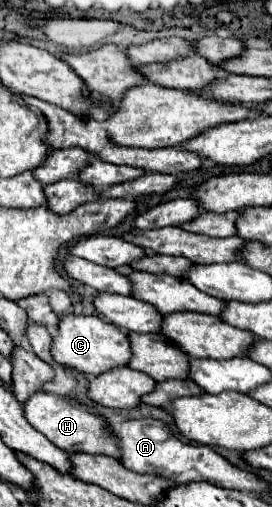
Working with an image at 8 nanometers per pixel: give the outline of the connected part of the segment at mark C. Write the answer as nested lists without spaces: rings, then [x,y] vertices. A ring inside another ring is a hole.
[[[65,314],[59,316],[59,330],[51,342],[51,356],[63,368],[73,368],[87,376],[97,376],[101,370],[109,370],[113,366],[125,366],[129,362],[129,342],[123,330],[117,326],[109,326],[109,322],[97,316],[75,316]]]

